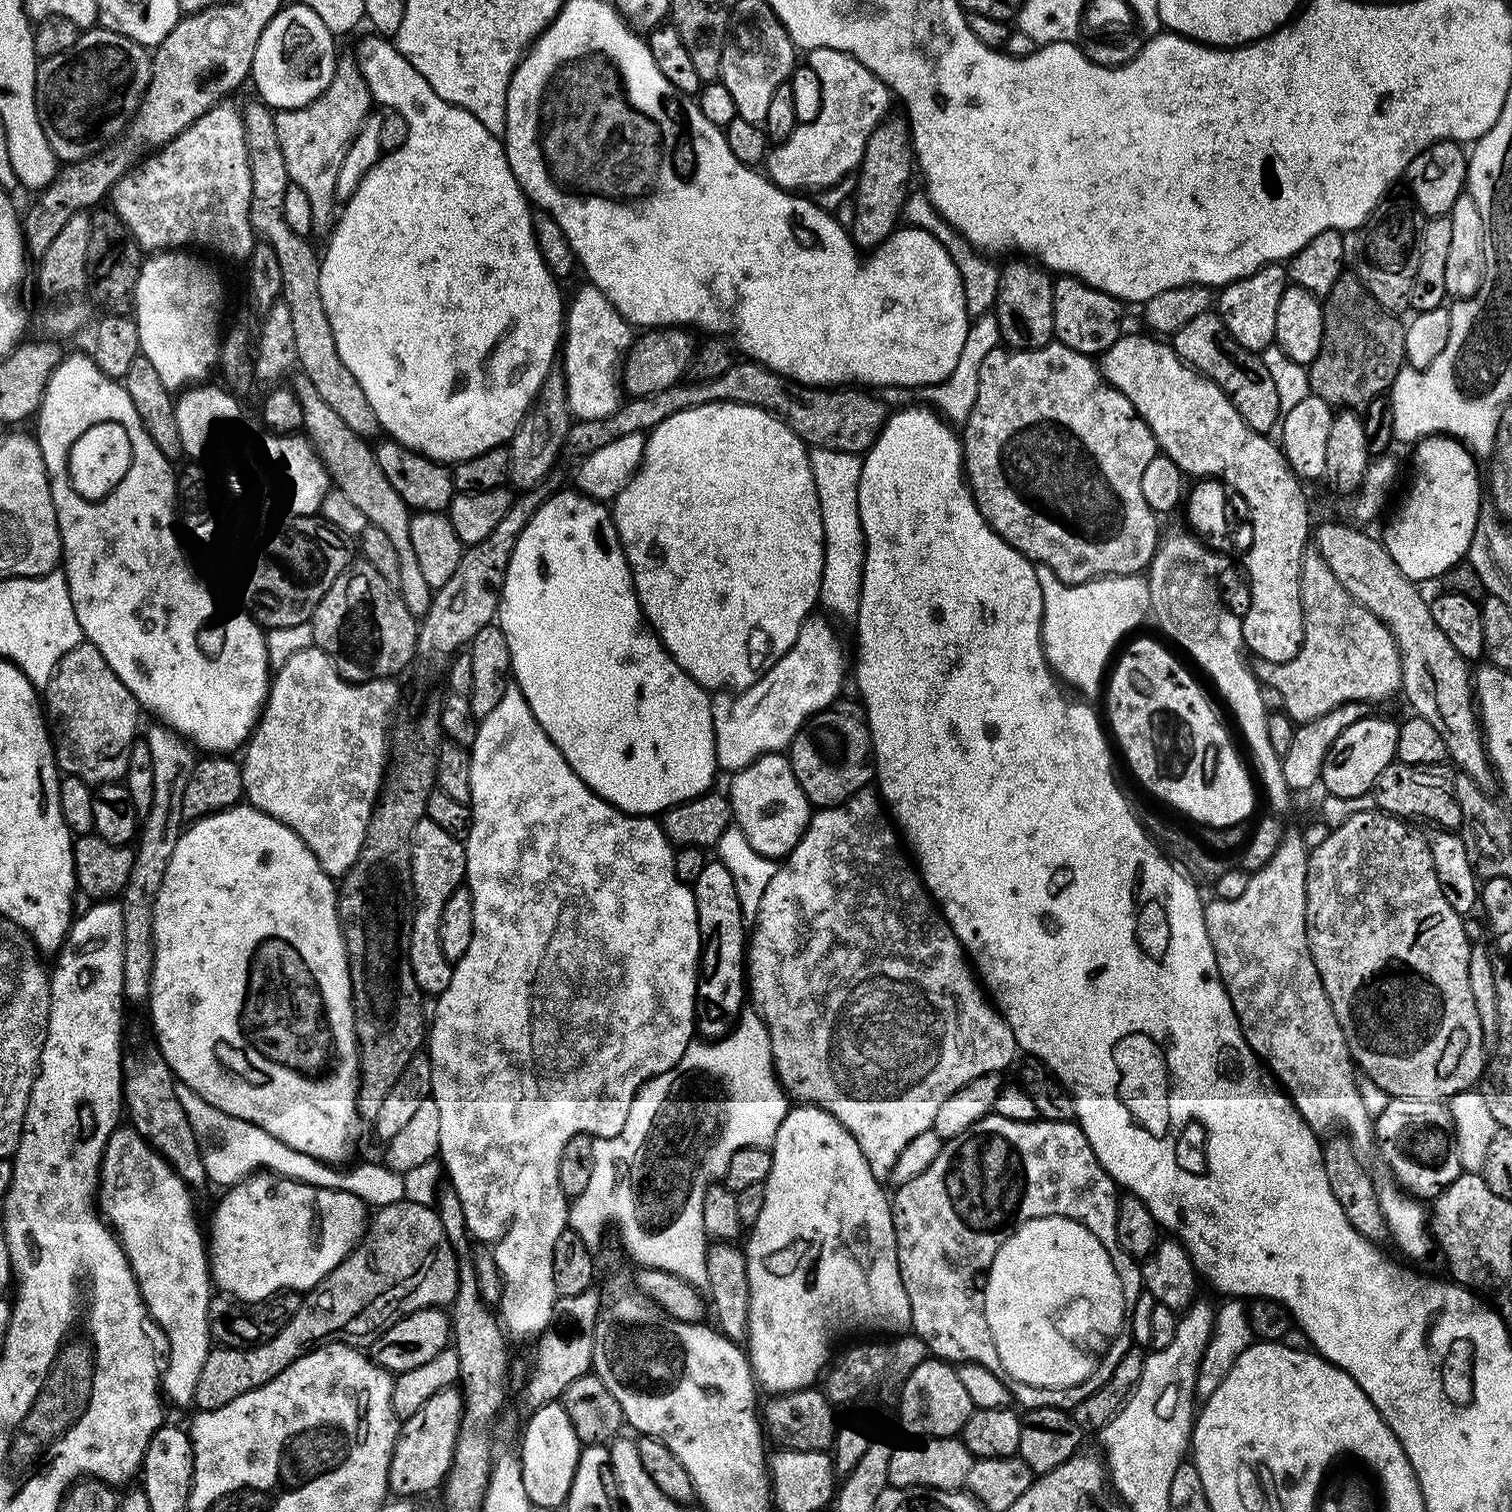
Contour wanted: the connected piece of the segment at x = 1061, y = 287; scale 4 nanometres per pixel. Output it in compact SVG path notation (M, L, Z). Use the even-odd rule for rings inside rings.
M1057 279L1052 285L1052 326L1055 339L1067 348L1073 348L1075 352L1103 354L1122 335L1120 308L1121 305L1113 296L1091 288L1080 280Z

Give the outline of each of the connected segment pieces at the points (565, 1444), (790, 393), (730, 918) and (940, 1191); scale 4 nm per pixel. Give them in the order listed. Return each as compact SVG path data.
M563 1403L544 1404L531 1414L533 1416L524 1428L518 1449L522 1486L526 1486L526 1494L537 1509L563 1509L568 1503L570 1486L578 1466L582 1447L580 1439L578 1434L574 1434L574 1426L570 1426L570 1414L566 1414Z
M743 363L732 364L725 373L708 376L708 379L700 382L681 382L654 395L633 397L606 419L575 421L565 439L567 447L569 445L577 456L585 456L618 436L649 431L670 414L684 408L717 402L748 404L769 411L784 420L805 443L845 454L865 453L887 421L888 409L880 401L856 392L858 390L840 391L797 384L769 371L763 365Z
M710 862L702 870L702 874L698 874L694 885L696 893L696 913L698 914L698 926L700 927L700 966L698 969L698 979L696 981L696 1032L701 1037L707 1038L709 1041L719 1040L728 1035L732 1031L735 1023L740 1018L742 1009L746 1004L746 928L744 932L744 923L746 917L740 903L738 902L738 890L734 890L734 878L730 878L730 870L726 870L726 866L719 862Z
M995 1114L986 1115L978 1122L974 1122L974 1126L970 1126L962 1134L943 1141L938 1158L934 1158L934 1162L930 1162L930 1166L926 1166L926 1170L922 1170L922 1174L918 1174L918 1178L910 1178L910 1182L899 1185L895 1191L896 1196L894 1192L890 1200L892 1221L896 1235L898 1270L902 1274L902 1282L906 1286L906 1298L910 1298L911 1331L919 1336L920 1341L926 1345L929 1353L935 1359L947 1360L953 1366L976 1363L978 1366L984 1366L986 1370L990 1370L1000 1380L1008 1380L1006 1370L1002 1366L1002 1358L998 1358L998 1346L994 1346L994 1338L990 1338L990 1326L986 1326L981 1280L987 1273L988 1267L994 1262L994 1254L998 1254L998 1250L1006 1242L1009 1231L1034 1218L1065 1216L1071 1220L1080 1221L1088 1227L1090 1234L1094 1234L1094 1238L1098 1238L1098 1242L1102 1242L1102 1246L1110 1254L1110 1258L1114 1262L1114 1270L1118 1270L1120 1275L1125 1305L1135 1304L1138 1294L1144 1291L1144 1279L1140 1273L1141 1265L1138 1263L1137 1257L1126 1254L1126 1250L1122 1250L1118 1246L1118 1185L1110 1178L1110 1174L1106 1174L1106 1170L1098 1162L1098 1158L1086 1138L1086 1134L1080 1129L1079 1123L1070 1120L1045 1120L1043 1118L1037 1118L1030 1122L1014 1122L1010 1118L1002 1118Z

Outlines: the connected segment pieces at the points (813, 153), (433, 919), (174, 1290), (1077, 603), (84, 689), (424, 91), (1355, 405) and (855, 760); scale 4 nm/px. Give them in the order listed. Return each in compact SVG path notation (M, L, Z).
M813 48L807 56L807 67L816 71L822 86L822 106L818 118L809 124L794 127L787 133L792 144L788 144L788 148L776 144L766 156L768 179L785 190L823 190L841 183L847 172L855 173L864 157L869 136L889 115L888 103L894 99L889 85L848 52Z
M427 818L414 826L412 835L412 890L414 893L414 911L412 914L412 937L408 957L414 970L414 982L421 993L435 998L450 986L450 978L454 967L453 961L442 954L442 946L438 946L438 922L442 910L446 906L446 898L455 888L465 883L466 854L464 845L459 839L446 830L440 829L435 822Z
M120 1126L120 1127L117 1127L116 1131L110 1134L110 1138L108 1139L108 1145L106 1146L106 1150L104 1151L104 1161L100 1163L100 1186L98 1189L98 1208L99 1208L99 1211L102 1213L103 1219L107 1221L107 1223L111 1225L111 1227L114 1229L120 1241L120 1244L124 1248L124 1253L126 1254L126 1258L130 1262L130 1266L132 1267L132 1272L133 1274L136 1275L136 1281L138 1282L138 1286L140 1287L140 1293L142 1294L142 1298L144 1299L144 1306L145 1308L148 1309L148 1315L152 1317L155 1327L159 1329L159 1331L161 1328L161 1330L164 1331L165 1338L168 1339L168 1348L169 1348L168 1360L166 1356L166 1363L163 1365L163 1368L162 1368L163 1395L167 1397L169 1401L171 1401L170 1399L172 1399L173 1402L176 1404L189 1404L189 1405L191 1405L194 1401L194 1390L196 1389L196 1386L198 1384L198 1374L202 1374L202 1366L206 1362L206 1358L208 1357L208 1353L210 1351L210 1345L213 1343L213 1340L214 1340L213 1333L210 1331L210 1324L208 1328L208 1307L210 1307L212 1304L212 1292L214 1293L214 1285L210 1279L210 1257L206 1251L205 1235L202 1232L200 1234L200 1224L198 1221L196 1221L196 1208L194 1205L192 1205L192 1196L194 1196L194 1192L193 1192L193 1189L189 1188L188 1183L184 1181L182 1177L180 1177L180 1175L178 1175L177 1172L168 1165L168 1163L166 1163L163 1156L161 1156L159 1152L154 1151L154 1149L152 1149L152 1147L150 1147L150 1145L148 1145L148 1143L146 1143L143 1140L143 1138L139 1136L139 1134L137 1134L135 1128L131 1126Z
M1047 566L1037 567L1036 577L1038 586L1042 586L1044 617L1040 620L1040 642L1048 667L1065 685L1073 684L1081 697L1092 698L1088 696L1099 692L1101 695L1110 661L1117 651L1116 643L1149 615L1147 579L1140 574L1105 576L1085 584L1066 585Z
M81 642L77 648L70 650L60 659L56 664L56 671L48 680L48 687L43 689L42 704L47 715L49 717L52 715L56 719L54 751L56 766L61 773L82 778L87 784L93 786L123 781L124 775L128 773L132 742L138 736L136 732L137 709L133 707L134 701L128 687L105 666L102 654L94 645Z
M380 34L371 35L372 36L366 37L365 40L357 46L354 63L362 74L364 88L369 97L371 97L375 103L377 100L378 103L385 104L388 110L402 117L408 127L408 137L401 148L397 148L394 152L381 155L380 159L373 164L367 176L365 176L359 186L356 187L355 194L347 197L345 204L348 205L345 206L344 213L340 216L340 221L338 221L339 216L335 221L335 224L337 223L336 229L333 230L332 237L328 240L328 249L322 252L320 262L320 293L322 294L322 306L330 318L330 326L334 330L334 342L338 346L338 354L340 355L339 363L341 365L345 364L352 372L364 372L368 367L377 368L377 370L380 371L380 381L378 381L377 384L363 385L362 390L366 394L370 406L374 406L377 416L380 417L383 431L387 433L391 439L395 440L397 444L411 448L414 452L426 454L430 460L437 462L449 462L448 460L467 462L473 458L483 457L485 455L483 452L488 452L491 448L498 447L499 444L501 444L501 446L507 445L520 424L520 420L523 419L525 413L532 407L540 387L542 387L544 380L547 379L550 373L552 359L554 359L555 356L557 359L558 349L562 344L562 321L566 316L566 308L562 300L560 304L560 292L556 289L557 281L554 279L552 273L549 272L548 267L544 265L543 258L540 257L540 247L536 245L536 234L532 231L533 213L531 211L528 212L528 208L530 209L530 201L528 197L524 195L524 191L521 190L519 182L517 182L514 178L514 174L510 170L508 158L504 154L503 143L501 143L497 137L493 136L491 132L486 131L482 126L482 122L478 122L478 118L469 116L465 108L459 108L450 102L446 102L442 98L438 98L438 94L434 94L434 86L430 86L430 82L426 82L426 78L422 78L422 74L418 74L418 70L414 70L414 66L410 66L410 62L396 49L396 45L391 39L385 38Z
M1340 275L1338 282L1326 297L1323 350L1308 368L1309 389L1322 397L1328 405L1343 406L1348 410L1363 409L1373 399L1387 393L1405 363L1404 334L1401 325L1396 325L1388 316L1391 315L1368 295L1368 291L1364 289L1364 285L1356 275Z
M839 704L824 708L815 716L805 720L804 727L796 731L796 737L786 749L787 758L794 770L794 778L798 778L798 786L802 786L809 804L817 809L844 804L856 792L865 791L874 780L872 731L868 729L867 719L857 705L855 708L852 704Z

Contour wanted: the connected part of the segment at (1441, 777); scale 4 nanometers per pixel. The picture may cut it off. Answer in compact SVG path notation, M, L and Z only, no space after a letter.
M1394 762L1378 774L1370 793L1371 799L1376 799L1375 807L1389 816L1409 821L1429 820L1440 830L1459 829L1464 823L1464 815L1456 797L1456 776L1448 767L1447 763L1414 766Z

